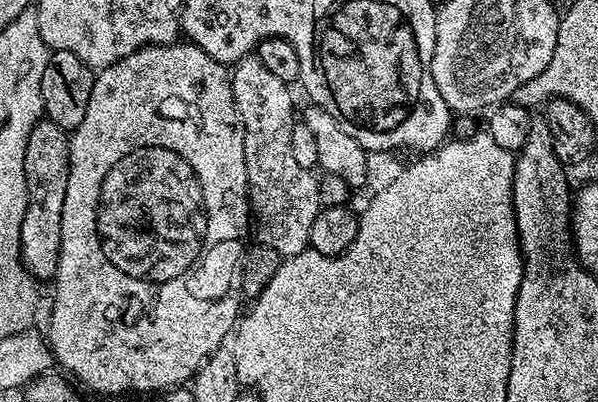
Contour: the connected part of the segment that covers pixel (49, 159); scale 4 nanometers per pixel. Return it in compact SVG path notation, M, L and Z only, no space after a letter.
M40 119L29 131L29 143L25 147L25 179L27 180L27 206L25 219L21 219L19 255L23 265L36 282L50 282L55 276L61 251L61 211L65 199L65 187L69 187L71 166L71 142L68 130L57 123Z

